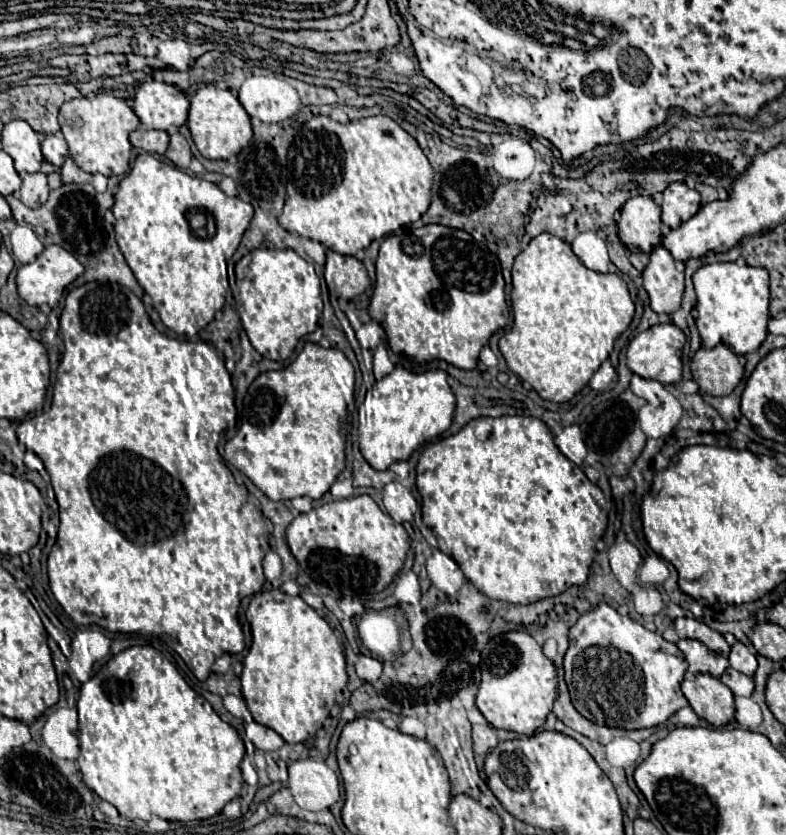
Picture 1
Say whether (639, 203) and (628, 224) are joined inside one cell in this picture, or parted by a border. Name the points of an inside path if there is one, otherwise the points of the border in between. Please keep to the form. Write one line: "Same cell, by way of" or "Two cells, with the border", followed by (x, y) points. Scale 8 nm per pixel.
Same cell, by way of (634, 210)

